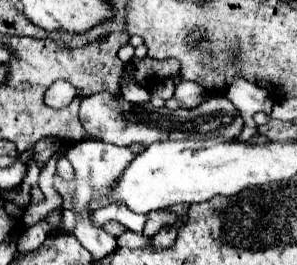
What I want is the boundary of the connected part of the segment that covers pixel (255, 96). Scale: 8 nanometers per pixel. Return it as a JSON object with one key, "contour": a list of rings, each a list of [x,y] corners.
{"contour":[[[236,79],[230,85],[230,101],[236,109],[240,109],[240,111],[246,109],[246,115],[242,115],[244,133],[240,135],[240,139],[248,139],[256,131],[256,123],[252,121],[254,113],[258,113],[258,111],[262,111],[266,115],[272,113],[272,103],[270,103],[268,91],[254,85],[254,83],[248,83],[248,81]]]}

